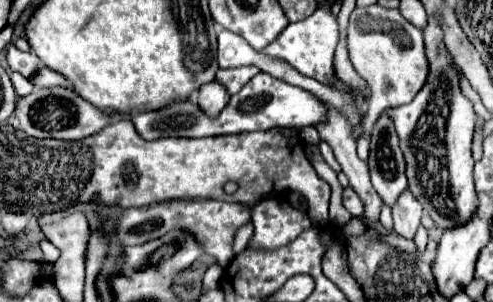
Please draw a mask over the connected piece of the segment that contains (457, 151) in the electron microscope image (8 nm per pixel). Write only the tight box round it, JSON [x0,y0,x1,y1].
[383,19,477,229]

